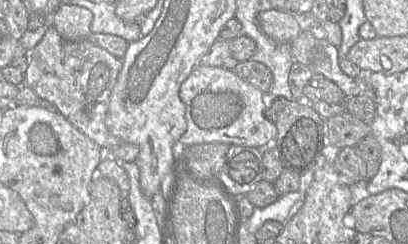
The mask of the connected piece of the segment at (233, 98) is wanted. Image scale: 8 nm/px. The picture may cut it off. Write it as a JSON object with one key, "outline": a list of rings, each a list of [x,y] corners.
{"outline":[[[198,64],[181,84],[179,96],[186,107],[187,121],[187,129],[179,141],[186,147],[202,143],[222,142],[229,145],[259,148],[277,139],[276,126],[264,117],[267,102],[276,97],[271,97],[268,93],[263,93],[257,87],[242,80],[233,70],[228,70],[223,66],[212,67]]]}

